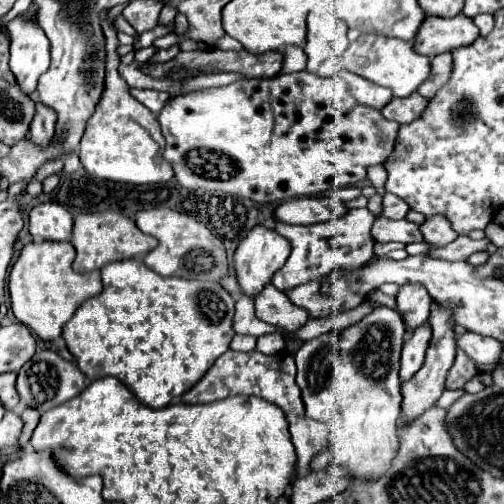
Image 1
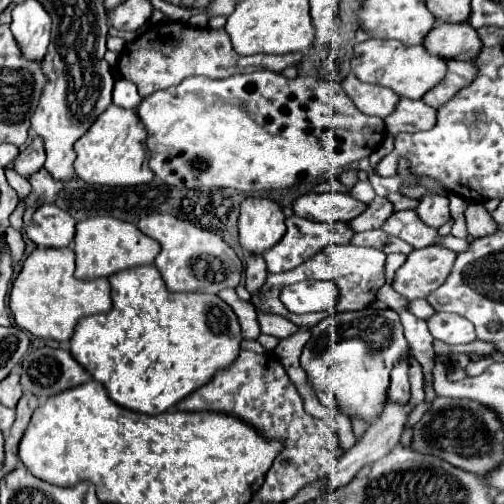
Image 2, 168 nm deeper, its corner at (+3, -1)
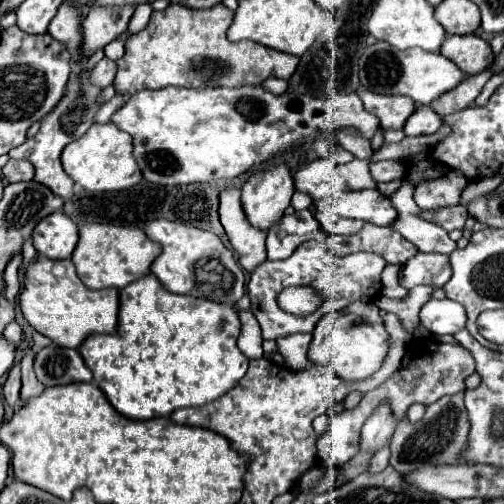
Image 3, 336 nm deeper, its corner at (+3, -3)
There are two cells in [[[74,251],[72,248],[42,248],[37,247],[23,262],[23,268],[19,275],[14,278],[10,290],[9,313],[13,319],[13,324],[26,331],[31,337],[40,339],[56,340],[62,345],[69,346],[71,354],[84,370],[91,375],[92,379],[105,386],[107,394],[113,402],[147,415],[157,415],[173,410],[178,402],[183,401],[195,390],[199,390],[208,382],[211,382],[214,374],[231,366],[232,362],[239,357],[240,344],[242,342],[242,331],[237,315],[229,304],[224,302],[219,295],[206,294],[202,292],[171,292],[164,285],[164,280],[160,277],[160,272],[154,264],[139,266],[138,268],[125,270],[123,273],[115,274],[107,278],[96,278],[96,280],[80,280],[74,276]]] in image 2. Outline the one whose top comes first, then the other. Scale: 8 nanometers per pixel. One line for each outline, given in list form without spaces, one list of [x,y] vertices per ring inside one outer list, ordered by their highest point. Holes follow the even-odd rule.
[[[37,247],[23,262],[23,268],[9,288],[9,313],[13,324],[26,331],[29,336],[56,340],[67,345],[81,318],[111,311],[113,301],[109,279],[78,279],[74,276],[74,257],[74,251],[70,247]]]
[[[154,264],[125,270],[109,277],[113,307],[104,314],[81,318],[68,341],[71,354],[92,379],[105,386],[113,402],[147,415],[173,410],[195,390],[211,382],[214,374],[239,357],[242,331],[237,315],[219,295],[171,292]]]

